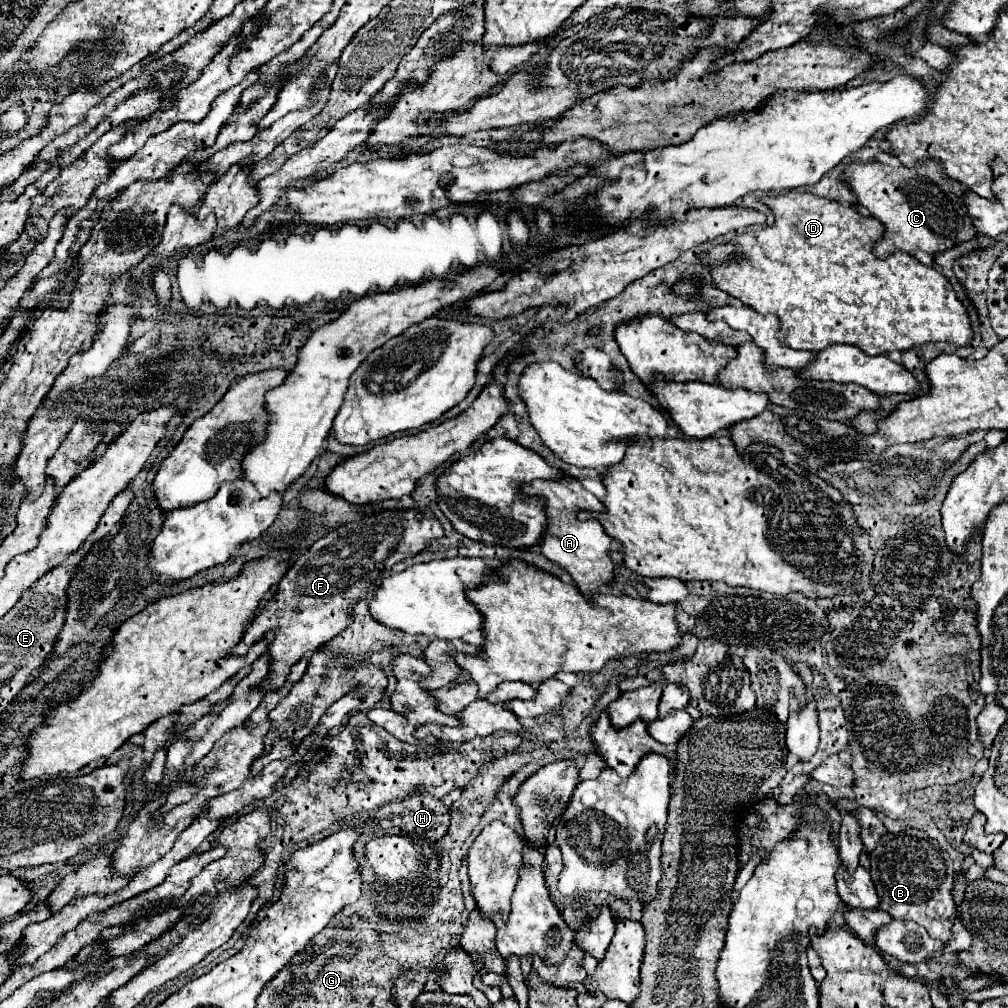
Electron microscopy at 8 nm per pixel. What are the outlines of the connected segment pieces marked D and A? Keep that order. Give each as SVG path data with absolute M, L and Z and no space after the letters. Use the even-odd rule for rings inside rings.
M788 190L780 196L764 196L762 202L768 204L776 216L772 228L738 236L724 246L712 248L700 258L712 266L714 286L760 314L776 314L782 324L782 342L790 348L820 352L832 344L852 344L862 352L876 356L894 350L906 352L926 342L952 342L956 346L966 346L974 338L968 312L944 274L920 264L904 252L894 252L884 260L874 256L872 248L886 232L880 220L872 216L864 218L854 208L796 190ZM734 252L746 252L744 258L748 260L724 264L734 256Z
M576 478L566 480L536 480L524 486L522 490L528 496L542 496L546 498L546 514L548 514L548 530L544 534L544 540L540 544L542 554L560 564L566 572L570 572L572 580L576 582L578 590L592 600L594 594L602 590L602 586L608 586L614 578L614 562L610 558L610 550L620 550L620 542L608 536L598 520L580 522L578 512L590 510L590 512L604 512L604 504L590 494Z

